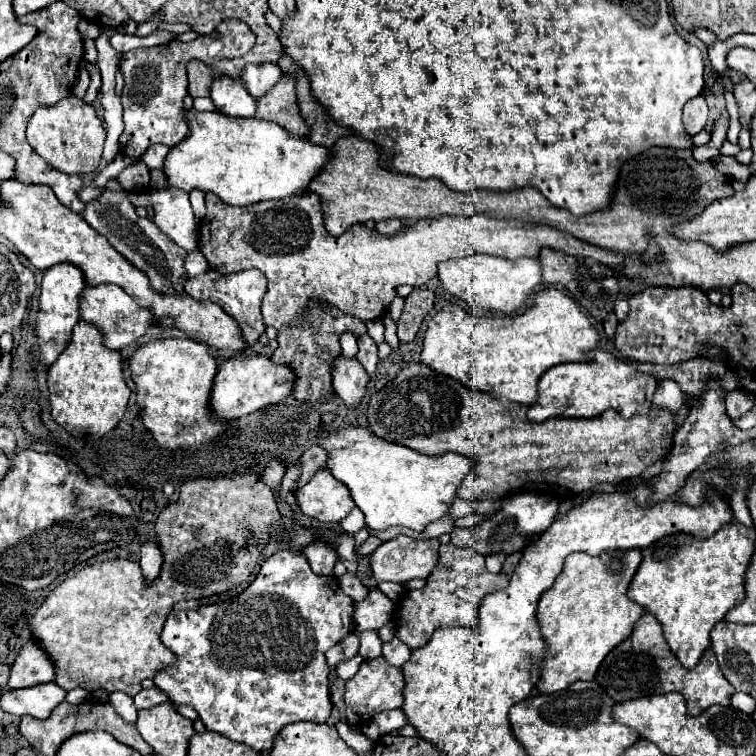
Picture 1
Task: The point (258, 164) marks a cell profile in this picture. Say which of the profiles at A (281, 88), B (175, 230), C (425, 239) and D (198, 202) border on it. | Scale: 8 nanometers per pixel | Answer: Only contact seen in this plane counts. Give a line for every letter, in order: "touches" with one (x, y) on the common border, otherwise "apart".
A: touches (279, 125)
B: touches (178, 189)
C: touches (253, 203)
D: touches (198, 189)

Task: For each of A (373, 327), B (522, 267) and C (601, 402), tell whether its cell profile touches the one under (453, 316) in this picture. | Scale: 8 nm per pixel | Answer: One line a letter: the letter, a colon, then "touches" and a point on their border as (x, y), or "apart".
A: apart
B: touches (508, 314)
C: touches (556, 365)

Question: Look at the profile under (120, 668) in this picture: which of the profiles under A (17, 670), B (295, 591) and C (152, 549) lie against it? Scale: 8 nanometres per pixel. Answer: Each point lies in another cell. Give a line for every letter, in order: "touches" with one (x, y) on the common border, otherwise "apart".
A: touches (46, 655)
B: touches (165, 646)
C: touches (159, 571)

